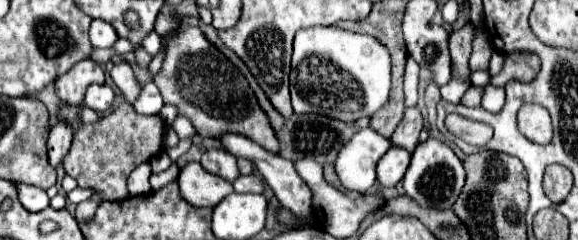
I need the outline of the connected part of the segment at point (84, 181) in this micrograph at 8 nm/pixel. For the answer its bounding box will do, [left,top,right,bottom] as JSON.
[64,103,164,223]

